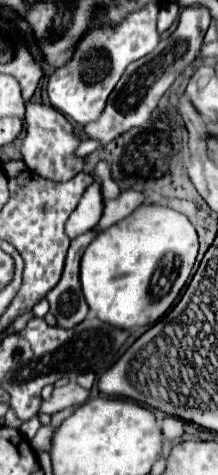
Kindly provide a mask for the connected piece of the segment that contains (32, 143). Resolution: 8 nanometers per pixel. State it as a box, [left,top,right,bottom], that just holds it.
[21,102,84,180]

